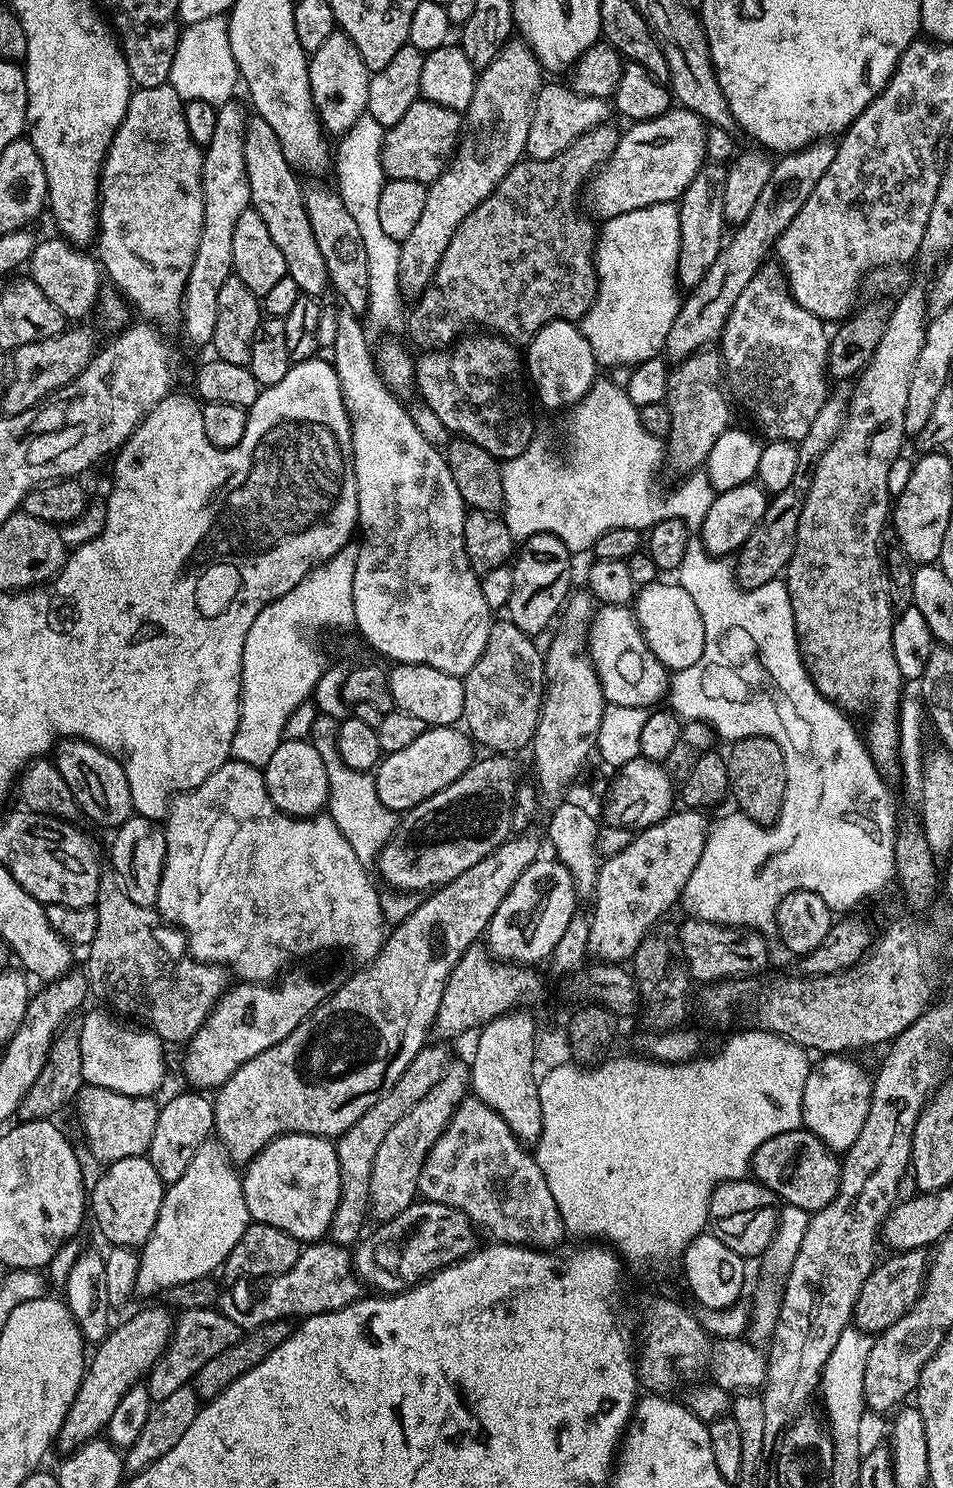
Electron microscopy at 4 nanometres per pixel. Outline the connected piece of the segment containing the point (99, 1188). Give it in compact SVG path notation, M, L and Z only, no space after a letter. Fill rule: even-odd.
M147 1155L134 1158L122 1158L118 1162L107 1165L104 1173L90 1188L90 1216L96 1219L100 1232L109 1241L109 1245L117 1248L139 1249L152 1236L154 1222L158 1222L158 1214L162 1210L162 1202L166 1193L166 1185L158 1178L158 1170L154 1170Z

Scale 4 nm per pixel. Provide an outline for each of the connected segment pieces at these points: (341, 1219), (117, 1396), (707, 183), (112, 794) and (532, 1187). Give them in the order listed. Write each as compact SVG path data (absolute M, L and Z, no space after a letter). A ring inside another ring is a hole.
M427 1043L415 1055L410 1066L406 1066L402 1078L398 1078L398 1082L394 1082L394 1086L390 1086L390 1090L386 1090L386 1094L382 1094L382 1098L378 1098L378 1102L374 1102L374 1106L370 1106L370 1110L366 1110L366 1114L362 1114L362 1118L358 1118L358 1122L354 1122L354 1126L350 1126L350 1130L346 1130L335 1141L340 1166L340 1201L338 1210L334 1210L330 1236L340 1246L348 1246L351 1240L356 1242L361 1239L360 1231L364 1228L364 1218L367 1219L369 1211L370 1174L378 1146L382 1146L382 1141L393 1126L401 1118L406 1118L406 1114L410 1114L410 1110L414 1110L414 1106L418 1106L418 1102L422 1102L422 1098L426 1098L426 1094L430 1094L438 1082L442 1082L444 1071L451 1063L450 1052L442 1045L445 1043L432 1043Z
M167 1307L164 1308L144 1308L134 1313L117 1328L115 1325L95 1345L93 1352L96 1353L93 1356L91 1353L87 1361L78 1394L66 1418L60 1423L60 1433L54 1441L55 1447L61 1448L61 1453L73 1452L87 1440L97 1439L105 1431L118 1402L122 1402L122 1394L126 1394L130 1386L141 1383L142 1378L147 1377L152 1367L160 1361L160 1355L166 1350L174 1327L173 1313Z
M706 162L694 174L694 182L686 186L680 195L678 222L680 223L680 245L678 246L678 284L681 289L690 290L710 270L714 258L722 251L726 243L726 225L722 197L726 191L727 167L722 163ZM725 231L725 232L724 232Z
M79 738L61 739L54 748L54 763L62 778L66 778L66 786L70 786L81 813L85 817L88 815L94 823L115 830L134 815L130 782L124 767L98 746Z
M465 1098L456 1107L456 1113L444 1127L438 1142L434 1142L428 1151L420 1176L416 1179L416 1186L425 1201L445 1204L464 1212L477 1229L485 1228L492 1238L500 1242L523 1244L537 1250L552 1250L566 1236L558 1202L554 1202L554 1194L550 1194L546 1174L542 1174L535 1155L511 1132L510 1126L490 1105L477 1098Z

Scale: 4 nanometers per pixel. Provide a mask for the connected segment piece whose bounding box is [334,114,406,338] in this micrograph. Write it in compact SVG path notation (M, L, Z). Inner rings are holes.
M362 115L350 130L339 137L334 148L334 188L339 192L342 202L346 202L346 210L354 217L362 233L362 242L366 246L366 263L370 286L368 287L368 310L362 318L365 331L376 338L382 334L401 334L406 328L406 306L402 304L402 289L398 278L398 262L400 261L401 241L390 238L390 234L382 231L378 219L378 198L382 194L382 186L386 179L382 166L382 142L385 129L370 115Z

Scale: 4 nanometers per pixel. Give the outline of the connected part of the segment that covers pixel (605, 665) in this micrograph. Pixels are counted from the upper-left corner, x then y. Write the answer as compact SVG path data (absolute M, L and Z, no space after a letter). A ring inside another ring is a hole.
M605 604L595 609L592 623L588 626L588 653L592 656L592 665L596 667L607 703L648 710L659 705L663 696L665 699L669 695L669 669L658 662L654 650L646 646L631 607Z

